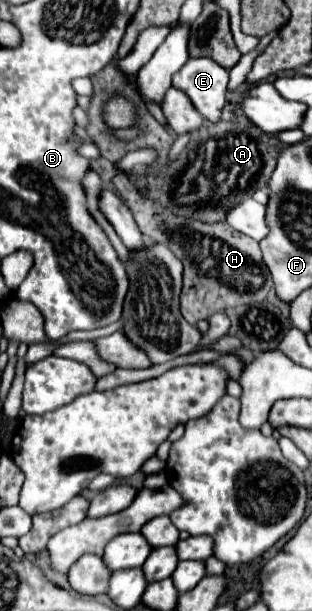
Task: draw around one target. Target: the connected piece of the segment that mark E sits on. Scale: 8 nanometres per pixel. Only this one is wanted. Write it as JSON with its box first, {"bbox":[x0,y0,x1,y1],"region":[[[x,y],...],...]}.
{"bbox":[172,58,228,122],"region":[[[190,58],[172,78],[172,86],[182,90],[194,108],[208,122],[218,122],[226,104],[228,72],[212,58]]]}

